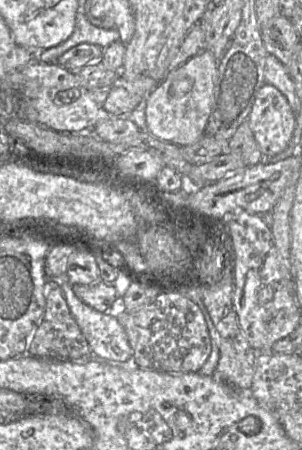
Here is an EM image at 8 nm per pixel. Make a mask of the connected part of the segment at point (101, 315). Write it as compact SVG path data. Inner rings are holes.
M62 277L50 280L59 284L70 313L88 342L92 357L109 363L123 363L132 359L133 349L117 317L83 303L74 293L73 286Z

